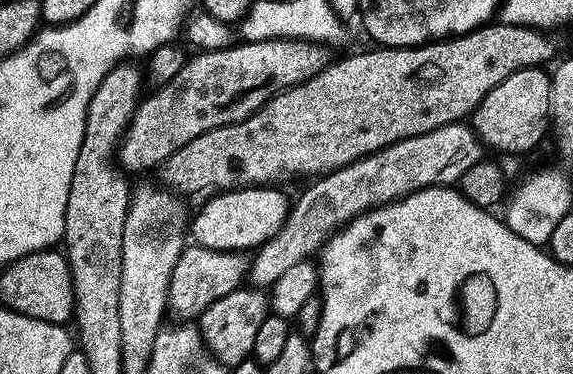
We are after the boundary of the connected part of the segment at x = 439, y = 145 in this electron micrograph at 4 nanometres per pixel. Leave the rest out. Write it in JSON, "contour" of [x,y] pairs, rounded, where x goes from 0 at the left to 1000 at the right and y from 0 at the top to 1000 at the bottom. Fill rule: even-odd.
{"contour":[[[789,329],[771,334],[731,364],[696,374],[693,382],[675,388],[640,420],[632,420],[630,428],[620,428],[599,449],[555,471],[548,481],[551,487],[520,527],[517,543],[513,535],[492,610],[462,652],[450,658],[443,674],[438,711],[428,730],[433,765],[452,778],[473,770],[490,735],[497,735],[497,727],[504,725],[506,714],[515,714],[518,703],[534,698],[555,679],[579,623],[590,620],[600,602],[632,570],[660,556],[663,548],[675,548],[682,537],[703,535],[705,527],[729,508],[752,503],[759,495],[784,500],[803,487],[825,441],[845,428],[846,409],[843,406],[846,406],[846,390],[820,332]]]}

